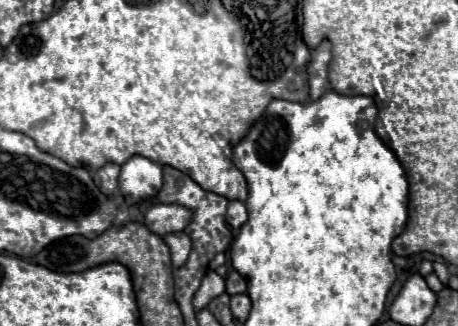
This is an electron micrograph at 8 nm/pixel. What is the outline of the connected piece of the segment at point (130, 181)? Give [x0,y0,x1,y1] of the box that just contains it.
[120,155,162,205]

